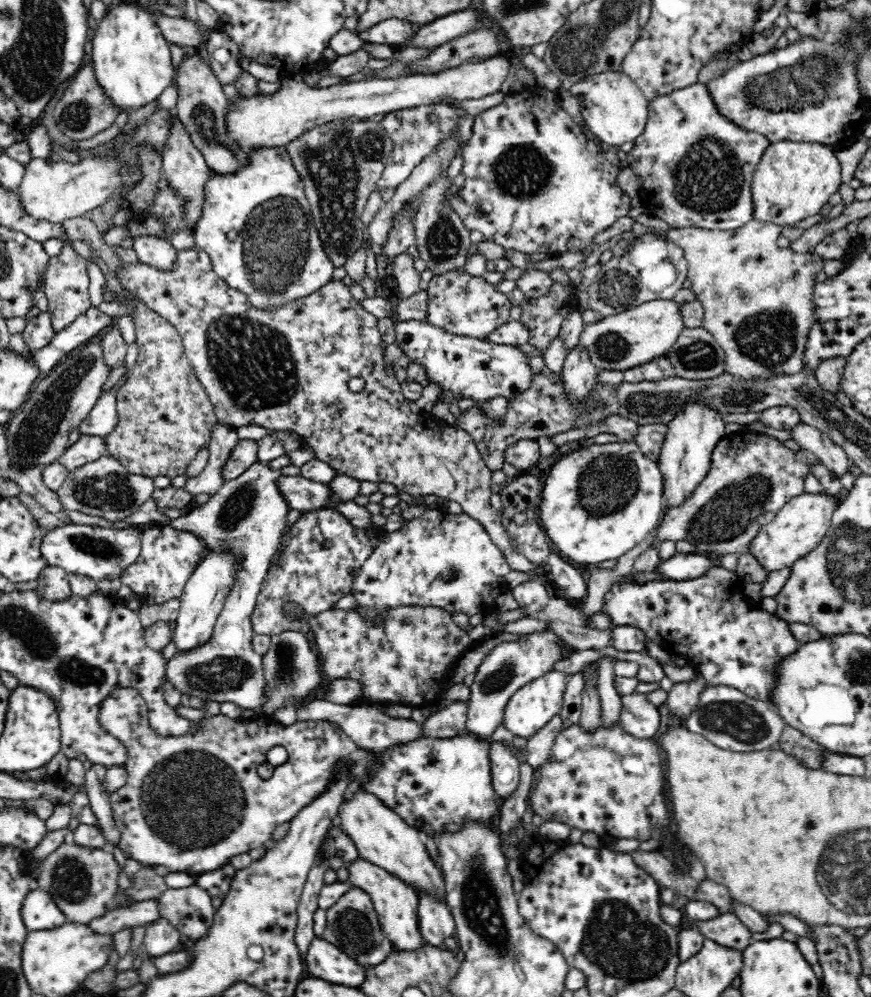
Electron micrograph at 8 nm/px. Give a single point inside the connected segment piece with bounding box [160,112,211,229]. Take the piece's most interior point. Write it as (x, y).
(183, 165)

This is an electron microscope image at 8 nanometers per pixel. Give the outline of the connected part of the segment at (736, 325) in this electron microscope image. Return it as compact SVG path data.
M753 218L734 230L670 227L665 232L670 241L683 248L688 284L704 307L703 327L723 349L726 373L740 378L768 380L802 370L808 330L814 322L814 274L822 270L823 259L812 251L795 254L790 247L779 248L776 240L780 236L780 228L780 225Z

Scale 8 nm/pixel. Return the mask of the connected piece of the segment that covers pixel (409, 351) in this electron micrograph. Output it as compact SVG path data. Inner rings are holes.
M427 320L395 321L395 341L409 363L422 365L426 380L441 389L437 400L448 405L453 401L470 398L488 402L496 397L506 400L529 389L534 376L528 355L518 346L496 344L485 339L452 334L430 324Z

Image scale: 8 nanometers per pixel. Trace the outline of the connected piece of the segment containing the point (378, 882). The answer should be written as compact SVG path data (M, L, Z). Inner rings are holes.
M358 858L349 863L349 871L349 881L352 886L365 890L371 896L382 933L388 938L395 951L418 952L422 950L426 946L426 940L422 939L419 929L419 896L416 891L410 885L406 885L402 879L398 879L366 859Z

